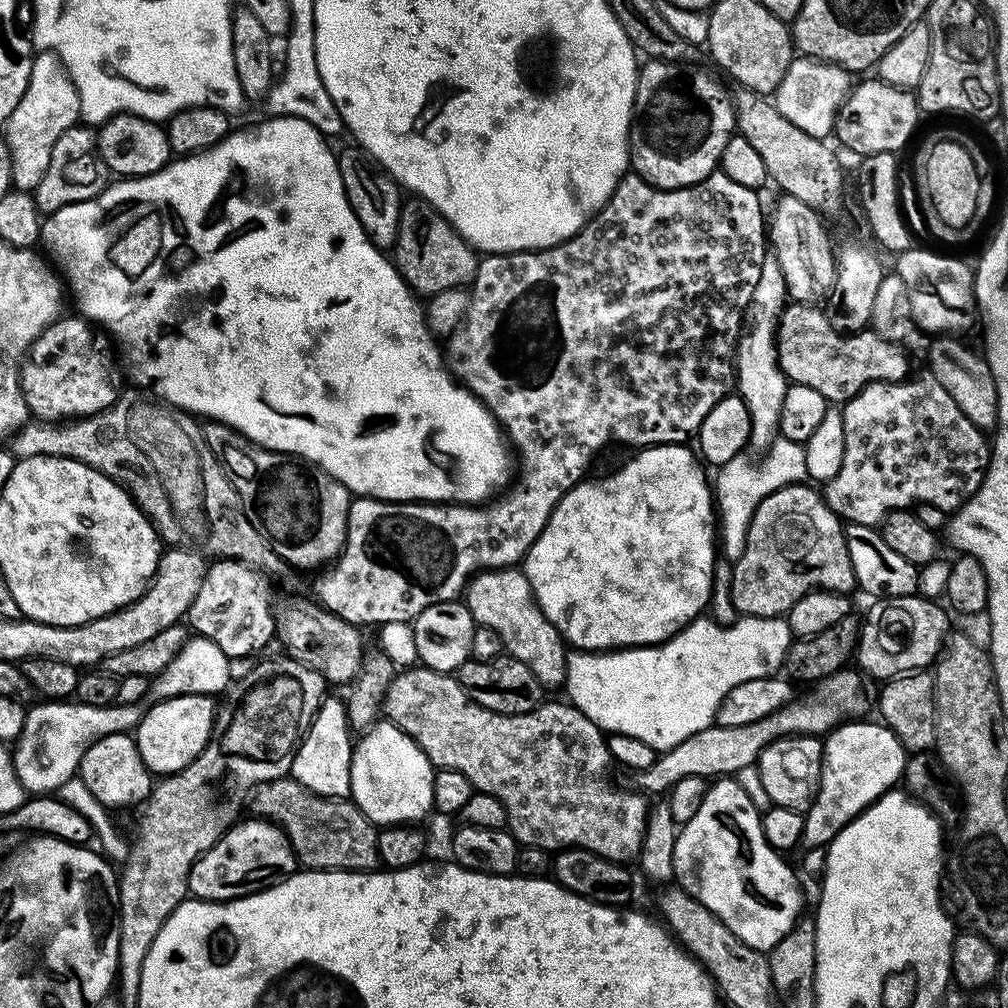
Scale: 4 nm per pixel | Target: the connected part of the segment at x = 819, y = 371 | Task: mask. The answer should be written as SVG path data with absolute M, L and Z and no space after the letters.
M804 306L799 309L800 313L792 320L792 357L787 357L786 372L797 384L805 384L818 390L822 398L830 402L843 402L854 398L866 386L870 386L875 380L885 380L886 382L898 382L909 379L908 356L901 345L893 340L881 339L880 345L875 344L878 340L877 333L872 330L863 332L849 332L841 330L835 323L828 321L828 316L816 306Z

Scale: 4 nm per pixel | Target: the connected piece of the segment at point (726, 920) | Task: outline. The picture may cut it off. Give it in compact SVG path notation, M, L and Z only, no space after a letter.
M740 796L740 818L736 824L730 824L730 828L726 828L726 824L722 824L722 834L718 836L718 830L714 836L706 836L706 844L703 844L704 838L701 843L696 842L696 837L692 835L690 830L685 831L680 839L677 839L674 846L674 872L673 877L685 893L698 899L709 912L711 912L719 921L726 925L726 927L736 936L737 939L741 940L746 946L761 952L768 953L774 946L782 940L782 938L788 936L788 933L795 929L797 925L797 918L804 906L804 896L798 882L798 878L795 872L783 861L785 860L775 848L769 846L769 843L765 840L765 832L763 826L763 817L761 811L754 806L750 798L742 798Z

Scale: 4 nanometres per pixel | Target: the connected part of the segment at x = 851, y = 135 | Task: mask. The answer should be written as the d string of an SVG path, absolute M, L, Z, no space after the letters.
M879 78L864 80L849 91L843 106L837 110L834 136L850 151L857 152L860 158L883 152L896 154L915 134L916 119L921 119L921 116L917 97L909 89L890 86Z

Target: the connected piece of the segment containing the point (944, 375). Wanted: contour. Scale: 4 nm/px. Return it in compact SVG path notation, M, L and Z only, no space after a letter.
M944 334L932 344L932 368L934 378L958 402L958 410L974 422L974 426L985 430L997 427L1000 415L998 414L998 390L992 368L988 364L988 357L983 351L971 348L964 338L957 338L952 334Z

